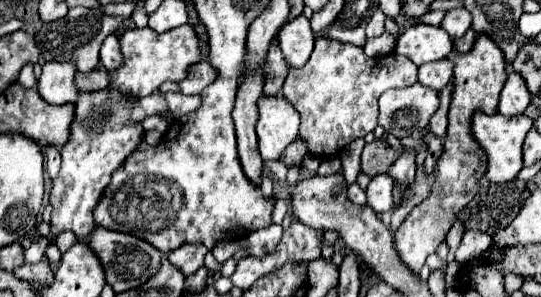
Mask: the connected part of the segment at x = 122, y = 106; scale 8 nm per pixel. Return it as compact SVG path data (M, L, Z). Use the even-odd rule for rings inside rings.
M113 88L79 94L79 100L75 102L73 134L65 150L61 150L61 158L63 158L61 172L57 180L53 180L53 190L49 196L49 202L53 206L53 214L51 214L53 238L57 238L65 230L71 230L78 232L80 241L88 239L89 230L93 230L95 226L93 206L97 204L97 198L101 198L101 190L109 184L113 170L143 140L143 130L139 126L139 120L163 112L167 112L167 106L159 90L145 98L129 98Z

